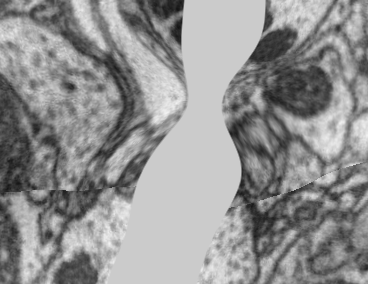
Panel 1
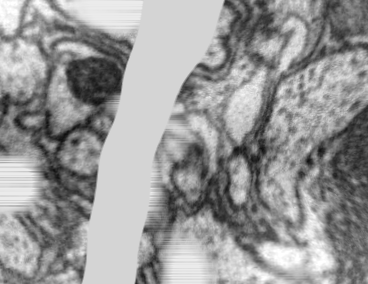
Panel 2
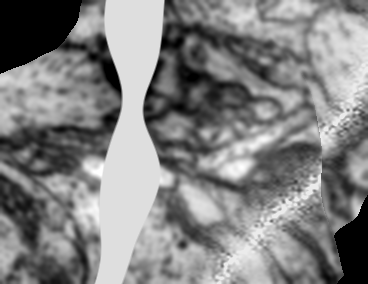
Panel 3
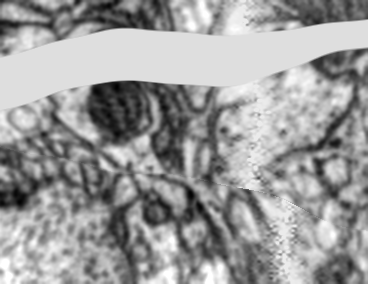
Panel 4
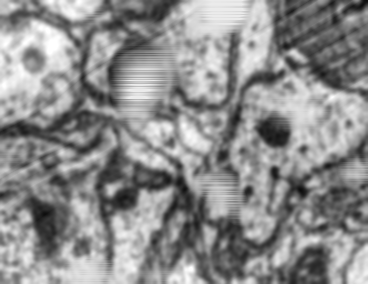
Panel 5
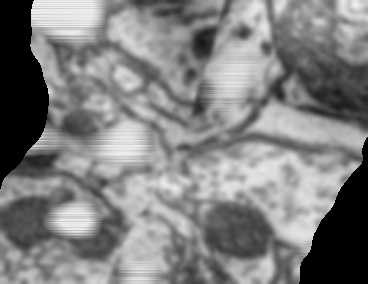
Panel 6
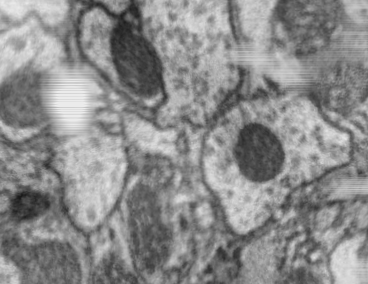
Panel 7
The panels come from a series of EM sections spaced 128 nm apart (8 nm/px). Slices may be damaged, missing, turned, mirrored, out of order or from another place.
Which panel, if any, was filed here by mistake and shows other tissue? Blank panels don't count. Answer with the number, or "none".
none

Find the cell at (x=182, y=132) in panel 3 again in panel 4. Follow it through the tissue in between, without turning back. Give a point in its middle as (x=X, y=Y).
(x=193, y=231)

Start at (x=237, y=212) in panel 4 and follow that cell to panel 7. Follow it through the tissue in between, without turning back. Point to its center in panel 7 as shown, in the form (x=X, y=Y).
(x=205, y=216)

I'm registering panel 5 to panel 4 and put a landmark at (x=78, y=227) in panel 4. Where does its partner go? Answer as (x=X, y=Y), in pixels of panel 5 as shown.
(x=48, y=187)

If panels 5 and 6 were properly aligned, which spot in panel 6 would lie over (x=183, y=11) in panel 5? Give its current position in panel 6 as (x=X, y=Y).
(x=307, y=206)

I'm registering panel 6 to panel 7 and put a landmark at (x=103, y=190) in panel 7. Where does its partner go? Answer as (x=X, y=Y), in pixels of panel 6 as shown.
(x=113, y=186)

